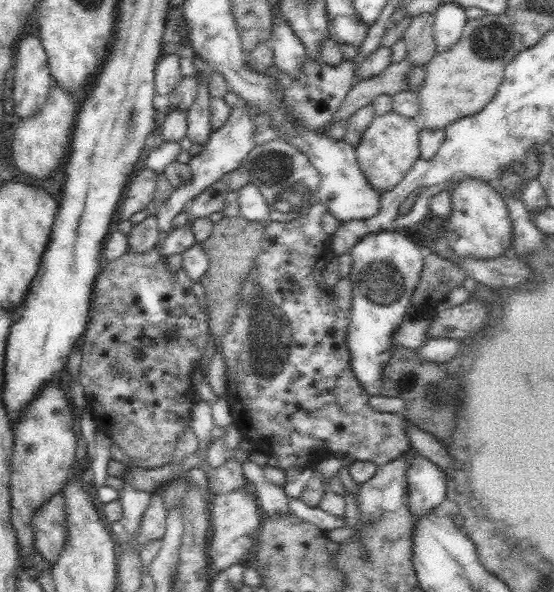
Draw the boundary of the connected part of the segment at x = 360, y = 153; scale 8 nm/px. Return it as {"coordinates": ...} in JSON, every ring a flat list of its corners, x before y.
{"coordinates":[[395,110,383,115,374,115,356,146,359,166,373,189,377,189,379,193,389,191,411,170,421,156,419,132,420,125,417,118,403,116]]}

